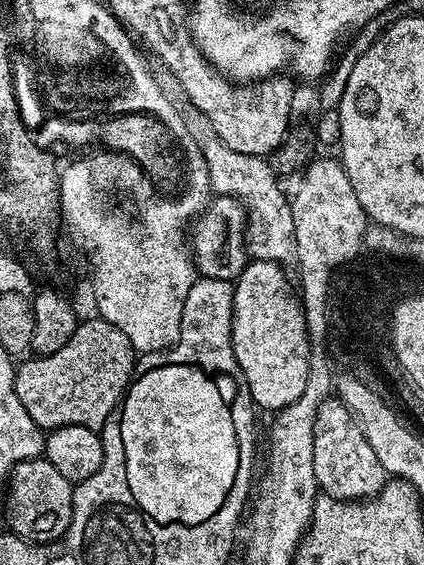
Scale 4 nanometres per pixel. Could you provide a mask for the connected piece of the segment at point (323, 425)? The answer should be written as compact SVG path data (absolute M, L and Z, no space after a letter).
M327 398L320 404L314 418L312 465L317 487L325 495L347 502L375 496L386 485L388 475L364 434L357 429L349 410L337 398Z

